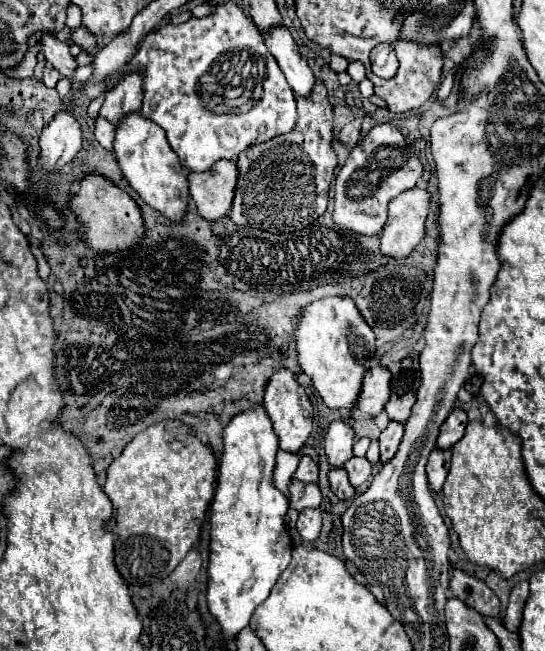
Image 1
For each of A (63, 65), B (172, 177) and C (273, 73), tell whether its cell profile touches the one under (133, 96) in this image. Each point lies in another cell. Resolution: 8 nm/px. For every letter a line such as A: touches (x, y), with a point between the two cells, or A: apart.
A: apart
B: touches (126, 114)
C: touches (143, 84)

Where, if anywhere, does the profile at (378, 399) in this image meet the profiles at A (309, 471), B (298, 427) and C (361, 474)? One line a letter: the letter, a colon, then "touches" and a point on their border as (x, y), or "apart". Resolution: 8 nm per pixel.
A: apart
B: apart
C: apart

